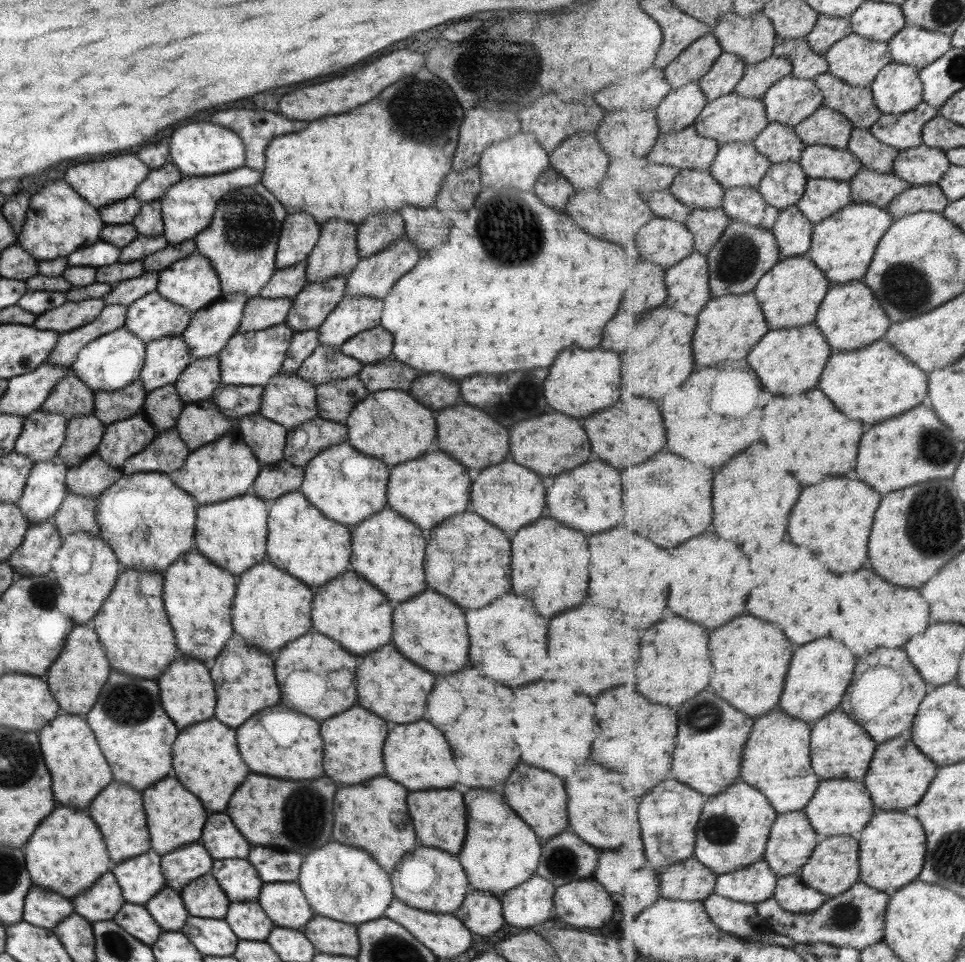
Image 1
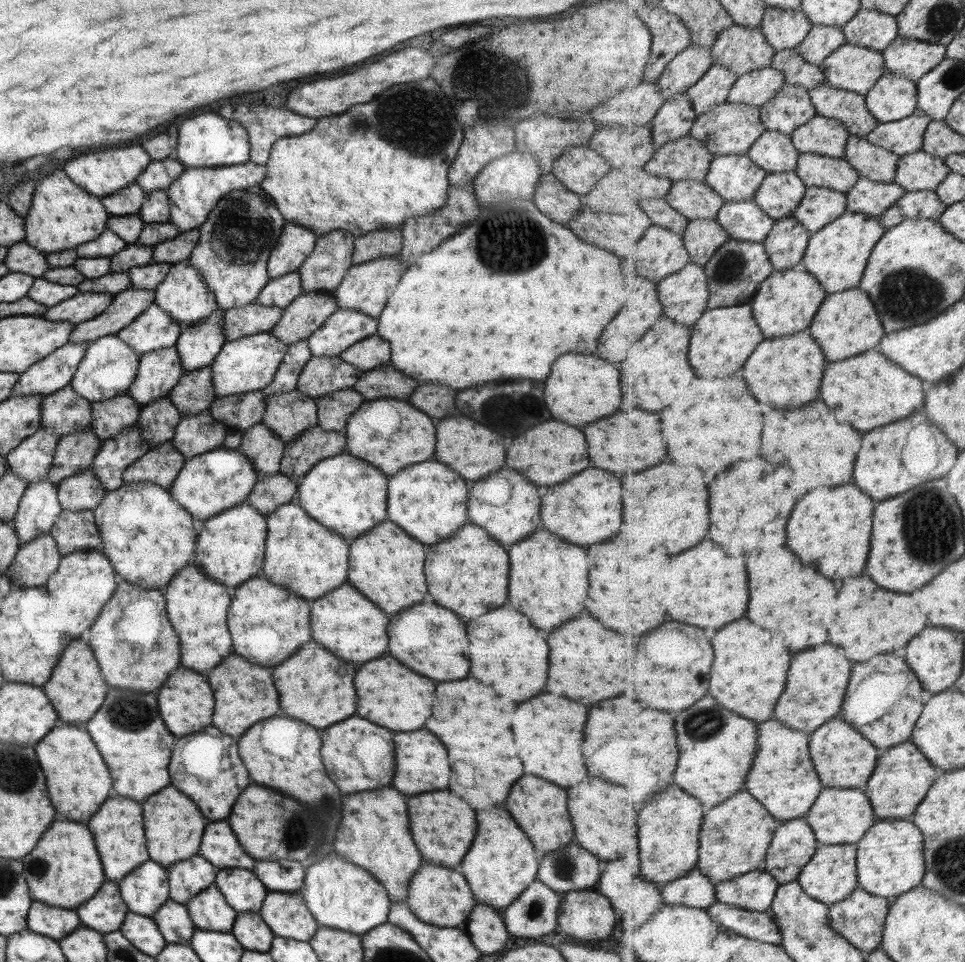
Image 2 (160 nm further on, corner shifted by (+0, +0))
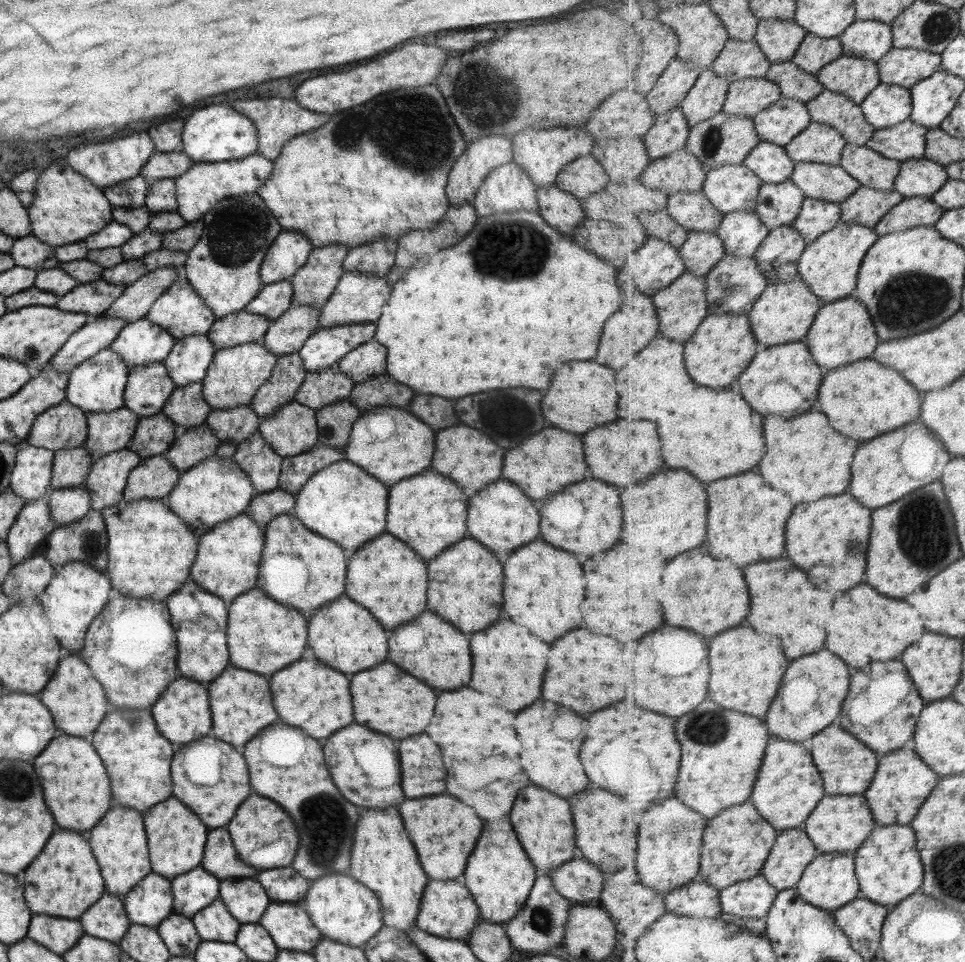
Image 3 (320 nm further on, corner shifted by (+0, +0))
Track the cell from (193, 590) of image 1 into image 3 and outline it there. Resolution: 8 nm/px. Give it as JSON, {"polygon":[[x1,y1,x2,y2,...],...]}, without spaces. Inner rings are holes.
{"polygon":[[187,580,182,587,170,594,163,602,171,614,171,626,175,635,177,648,177,670,183,678,199,682,211,682,217,678,228,662,226,645,226,610,227,604,195,586]]}

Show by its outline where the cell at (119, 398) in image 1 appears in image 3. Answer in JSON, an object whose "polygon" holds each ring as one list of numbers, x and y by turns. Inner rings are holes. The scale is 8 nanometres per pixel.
{"polygon":[[125,406,113,412,88,412,85,416,87,434,83,447,93,461,127,448,138,423,136,414]]}

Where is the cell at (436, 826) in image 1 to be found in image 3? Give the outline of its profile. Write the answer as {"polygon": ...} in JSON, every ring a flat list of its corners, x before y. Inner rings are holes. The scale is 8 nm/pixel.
{"polygon":[[431,796,419,800,405,800,397,808,405,832,415,846,419,864,431,880,453,880,463,874,465,860,471,854,479,834,481,820,475,812,451,796]]}

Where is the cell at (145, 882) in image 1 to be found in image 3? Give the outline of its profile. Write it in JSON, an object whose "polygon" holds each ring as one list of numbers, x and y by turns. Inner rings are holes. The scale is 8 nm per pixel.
{"polygon":[[151,872,122,897,122,903,130,924,156,928,172,914,170,882]]}

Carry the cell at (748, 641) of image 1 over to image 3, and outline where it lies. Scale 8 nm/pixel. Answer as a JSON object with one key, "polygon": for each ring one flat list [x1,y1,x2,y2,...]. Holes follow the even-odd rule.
{"polygon":[[741,626,735,630,727,630,711,640,711,686,709,686,709,698,717,702,723,708,739,710,748,715,755,715,765,722,769,704,779,692,779,686,783,682,783,674,787,672,787,656,781,648,781,640,777,636,761,636,751,626]]}

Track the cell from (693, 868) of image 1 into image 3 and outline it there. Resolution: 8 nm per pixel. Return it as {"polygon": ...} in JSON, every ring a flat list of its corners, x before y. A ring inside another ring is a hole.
{"polygon":[[696,879,664,894,668,913,693,918,718,918,722,914,721,892]]}

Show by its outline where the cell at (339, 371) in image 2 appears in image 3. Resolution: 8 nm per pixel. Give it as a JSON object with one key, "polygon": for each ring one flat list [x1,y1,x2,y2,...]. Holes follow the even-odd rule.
{"polygon":[[336,368,306,372,301,387,293,396,294,402,317,411,348,399,354,384]]}

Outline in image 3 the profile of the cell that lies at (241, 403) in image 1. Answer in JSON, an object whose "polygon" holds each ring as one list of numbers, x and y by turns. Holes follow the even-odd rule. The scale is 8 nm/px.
{"polygon":[[249,405,229,410,213,410,205,419,219,444,237,446,250,438,258,428,257,415,249,409]]}

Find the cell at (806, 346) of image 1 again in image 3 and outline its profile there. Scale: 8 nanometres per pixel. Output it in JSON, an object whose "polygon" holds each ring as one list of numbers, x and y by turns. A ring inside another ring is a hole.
{"polygon":[[805,341,779,344,769,348,761,347,737,382,741,384,739,386,741,394,753,406,753,410,767,414,771,404,773,414,791,418,809,412,817,402,819,388,823,384,823,374,819,366]]}

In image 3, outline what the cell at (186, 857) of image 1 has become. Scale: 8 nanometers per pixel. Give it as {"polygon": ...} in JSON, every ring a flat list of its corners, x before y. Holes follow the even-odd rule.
{"polygon":[[201,866,169,880,172,894,172,913,189,920,203,911,217,897,219,881]]}

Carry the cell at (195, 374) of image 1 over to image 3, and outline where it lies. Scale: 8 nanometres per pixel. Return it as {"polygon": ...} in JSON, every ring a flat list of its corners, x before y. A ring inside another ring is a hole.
{"polygon":[[201,382,175,387,161,409,179,431,193,429,205,422,212,411,203,401]]}

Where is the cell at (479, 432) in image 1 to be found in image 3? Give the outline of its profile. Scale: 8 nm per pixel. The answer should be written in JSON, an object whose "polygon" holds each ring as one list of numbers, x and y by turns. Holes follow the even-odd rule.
{"polygon":[[453,426,451,430,441,430,435,434,435,452,431,460,431,468,455,482,455,486,465,492,465,496,479,492,492,482,500,478,501,460,503,460,503,450,495,446,487,436,481,432,467,428,467,426],[449,440,451,440,451,452,449,452],[451,458,451,464,449,464],[455,466,455,470,453,470]]}

